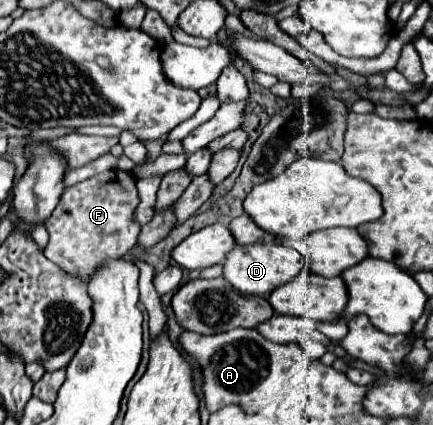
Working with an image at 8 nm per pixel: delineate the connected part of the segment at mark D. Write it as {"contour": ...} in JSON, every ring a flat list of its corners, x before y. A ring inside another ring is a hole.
{"contour":[[249,244,249,246,235,246,225,258,223,278,241,294,253,296,267,296,275,288,287,284,301,272,307,260,295,250,283,244]]}

